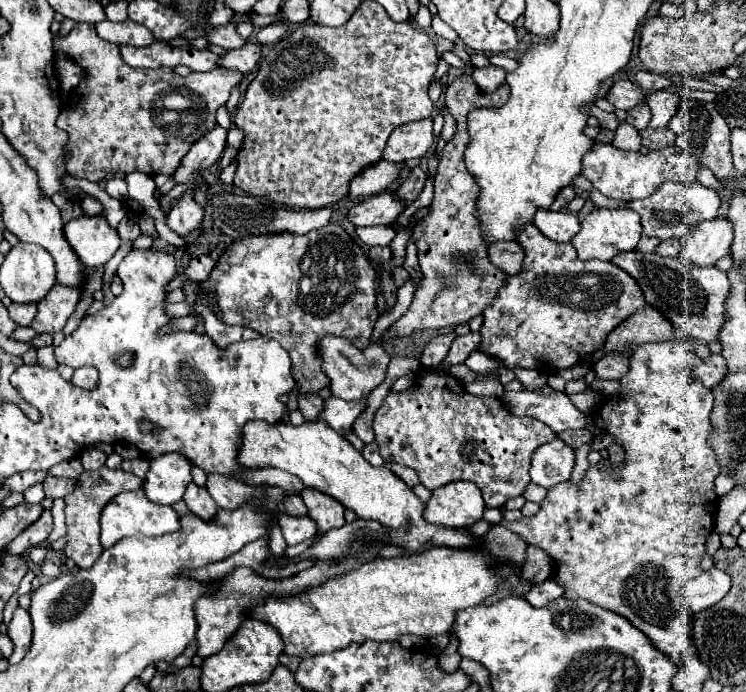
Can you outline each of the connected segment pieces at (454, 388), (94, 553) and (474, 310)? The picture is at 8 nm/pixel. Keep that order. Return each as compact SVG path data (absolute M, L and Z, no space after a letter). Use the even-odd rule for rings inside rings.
M421 370L417 382L409 390L401 394L389 392L383 406L375 414L373 430L375 440L379 444L379 452L385 462L411 466L417 472L421 484L429 490L441 488L449 482L469 480L479 486L485 504L491 508L501 508L507 500L525 492L529 484L531 454L539 446L557 438L557 434L549 426L543 426L543 422L507 414L499 398L473 396L451 374L435 374L433 370Z
M107 466L93 470L93 472L83 472L77 478L75 490L67 496L63 496L65 500L65 524L67 524L67 544L63 548L65 558L73 560L79 568L91 568L93 562L101 556L103 548L99 542L99 518L101 518L101 510L109 504L111 498L115 498L119 492L125 490L139 490L141 488L141 480L131 474L131 472L123 472L121 468L111 470Z
M459 76L453 80L453 84L445 90L445 104L447 112L457 122L457 134L455 138L445 144L443 156L437 166L435 176L435 198L431 202L431 214L417 222L413 228L413 238L419 250L419 266L423 272L423 280L414 292L413 302L409 310L387 330L387 336L381 338L381 342L393 342L397 338L407 338L413 332L423 330L439 330L439 328L451 328L461 322L469 322L471 318L479 316L485 306L489 306L495 298L495 292L499 286L503 286L503 280L507 274L501 270L495 270L485 254L485 246L481 244L481 228L477 218L477 198L479 198L479 184L477 178L467 170L463 154L469 144L467 134L467 114L477 108L501 108L509 100L509 86L501 86L493 94L485 94L477 88L477 84L469 76ZM457 256L467 256L475 260L473 268L455 264Z

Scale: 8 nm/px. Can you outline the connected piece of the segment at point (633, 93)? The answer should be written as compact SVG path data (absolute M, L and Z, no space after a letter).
M619 80L615 82L609 92L607 92L607 100L615 106L615 108L621 108L621 110L629 110L631 106L637 106L639 102L643 102L645 94L643 90L629 82L629 80Z

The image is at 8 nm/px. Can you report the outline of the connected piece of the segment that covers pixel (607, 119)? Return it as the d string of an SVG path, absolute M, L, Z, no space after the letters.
M593 106L593 110L591 110L591 114L593 114L593 116L599 120L599 126L601 126L601 128L607 128L607 130L615 130L615 128L619 126L619 120L615 118L615 114L603 112L603 110L595 108L595 106Z

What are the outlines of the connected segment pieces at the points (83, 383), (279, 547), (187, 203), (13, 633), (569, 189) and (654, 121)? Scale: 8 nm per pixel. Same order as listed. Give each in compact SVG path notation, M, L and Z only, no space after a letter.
M83 366L83 368L77 368L75 370L75 374L73 374L73 384L75 386L79 386L79 388L83 388L83 390L93 390L93 388L97 388L97 370L95 368L91 368L91 366Z
M274 524L270 529L269 548L275 557L281 557L285 554L287 544L283 538L280 527L275 525L278 524Z
M203 180L191 188L189 192L185 192L181 198L179 198L179 204L169 212L167 216L167 226L177 232L179 236L187 236L191 232L195 232L203 220L203 214L205 210L193 200L193 192L203 184Z
M17 608L13 612L13 620L7 624L9 626L9 638L13 642L13 654L9 658L9 664L17 664L23 660L31 646L31 636L33 636L33 624L29 618L29 612L25 608Z
M565 186L563 190L559 190L559 194L555 196L553 204L551 204L551 210L561 210L567 202L571 202L575 198L575 190L573 186Z
M659 90L659 92L649 94L647 104L649 104L651 112L653 112L649 128L665 128L667 122L671 120L671 116L677 112L679 102L681 102L679 94L671 94L667 90Z

